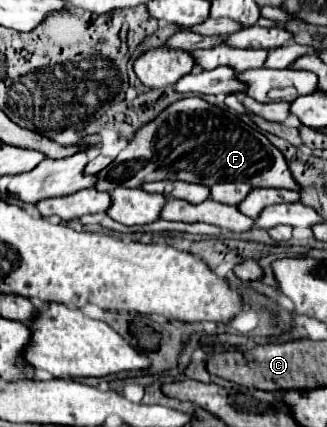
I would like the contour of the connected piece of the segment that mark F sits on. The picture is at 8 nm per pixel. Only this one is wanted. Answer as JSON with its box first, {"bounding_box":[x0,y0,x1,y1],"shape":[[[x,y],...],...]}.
{"bounding_box":[94,96,300,192],"shape":[[[200,96],[178,100],[156,120],[140,128],[116,160],[100,170],[96,178],[94,188],[100,192],[110,192],[116,186],[140,188],[144,182],[164,178],[200,182],[204,186],[216,182],[246,182],[254,188],[300,188],[292,180],[282,152],[260,130],[248,126],[238,114],[212,106]]]}

